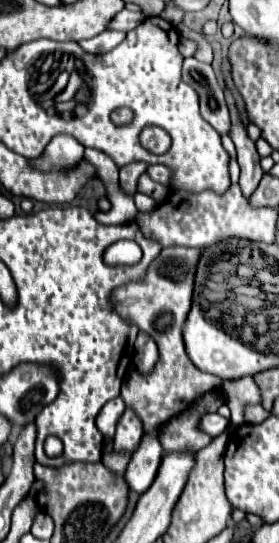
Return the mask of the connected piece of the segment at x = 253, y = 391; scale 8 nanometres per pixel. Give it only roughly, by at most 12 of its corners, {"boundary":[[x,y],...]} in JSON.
{"boundary":[[254,378],[222,384],[232,424],[244,424],[244,408],[260,404]]}

